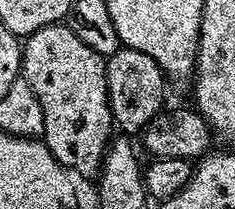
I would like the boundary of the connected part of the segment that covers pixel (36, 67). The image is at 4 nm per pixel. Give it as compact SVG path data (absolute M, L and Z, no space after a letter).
M53 23L25 36L21 78L32 85L44 109L44 142L56 161L75 176L97 176L112 138L106 59L88 49L68 25Z

